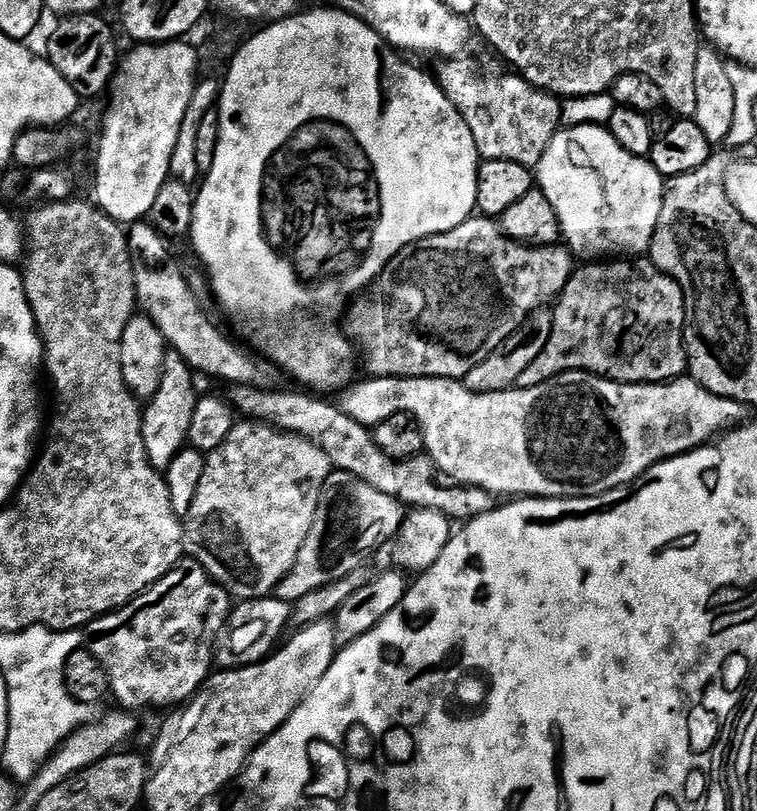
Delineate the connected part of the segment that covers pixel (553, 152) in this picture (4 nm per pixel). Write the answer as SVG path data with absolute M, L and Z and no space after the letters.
M576 124L573 128L557 130L546 146L544 153L535 166L544 166L541 160L548 160L550 176L534 178L540 192L543 193L548 208L551 209L558 224L572 224L574 228L598 228L598 238L586 238L586 242L570 242L562 238L573 253L584 258L608 258L611 252L632 252L640 243L647 241L650 229L660 216L660 202L664 199L665 177L652 165L651 159L628 153L616 141L609 129L600 124Z

